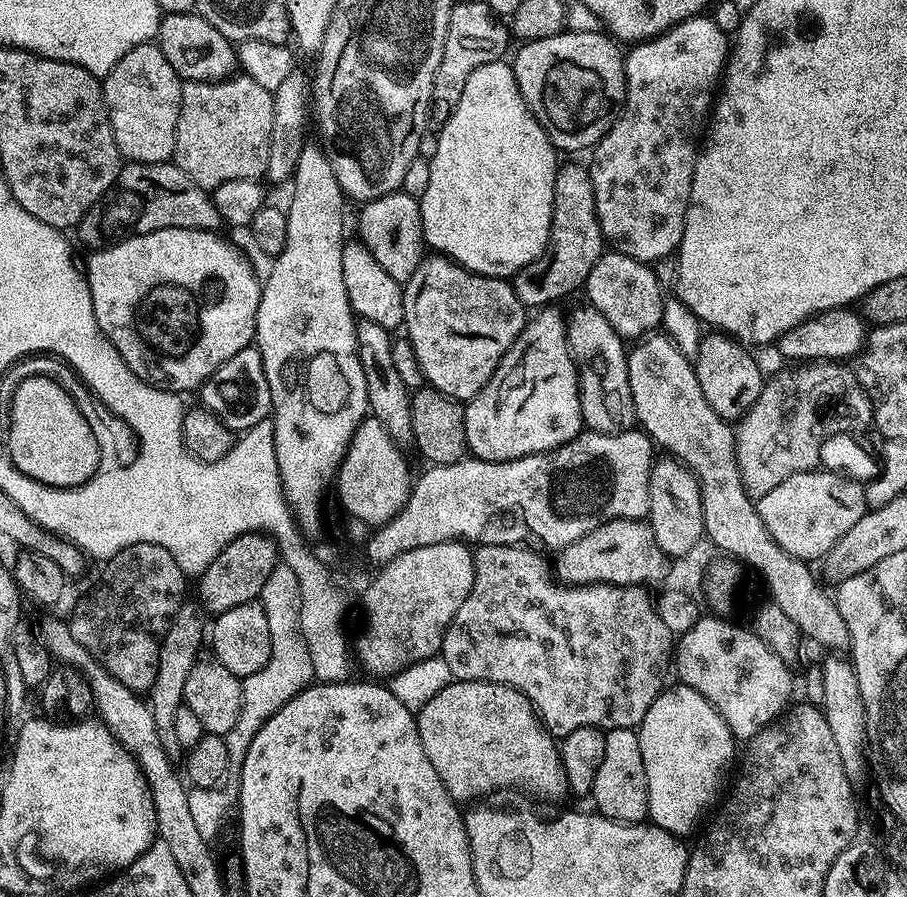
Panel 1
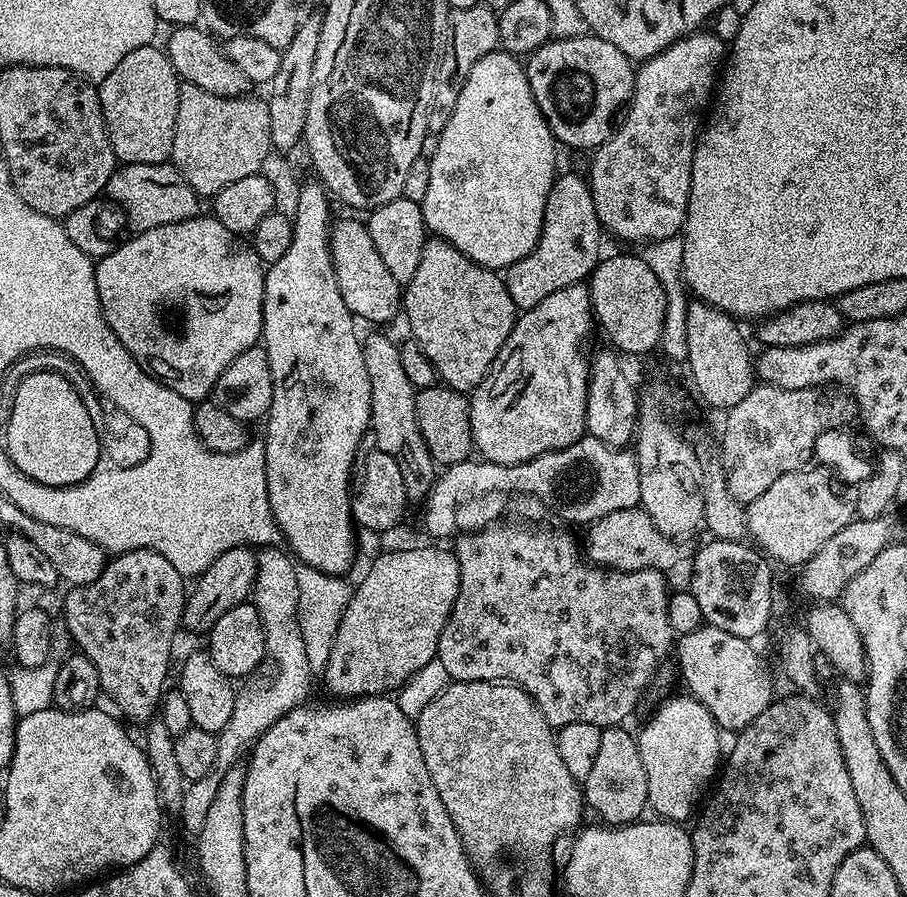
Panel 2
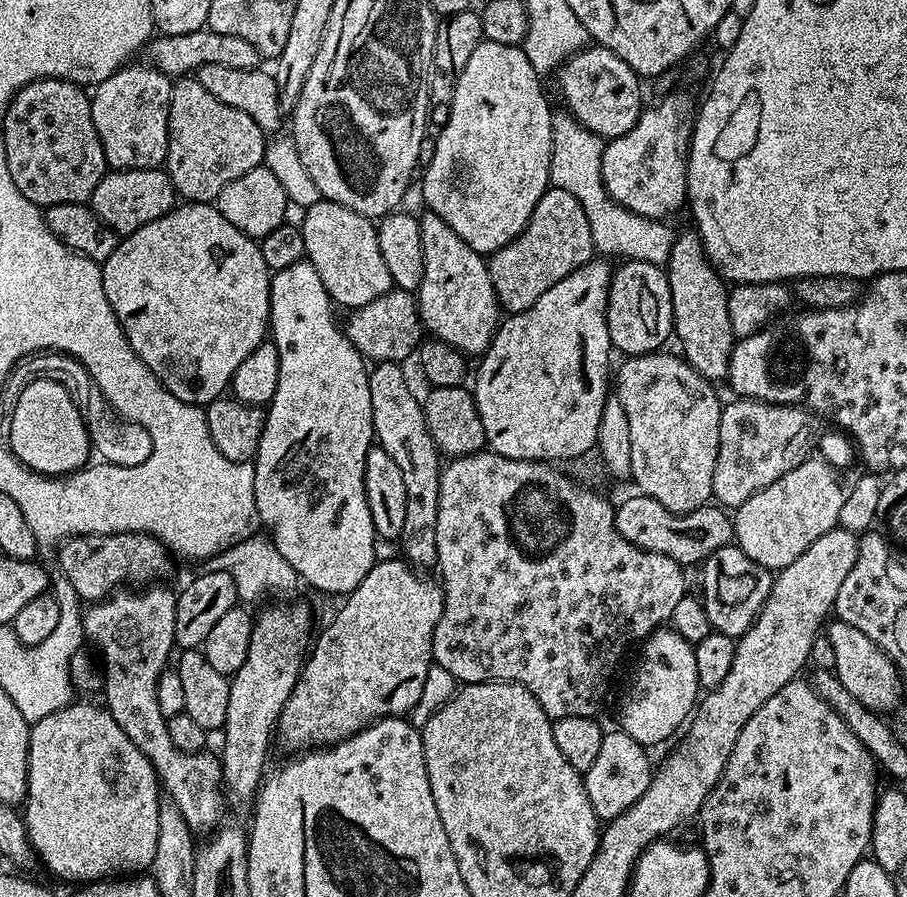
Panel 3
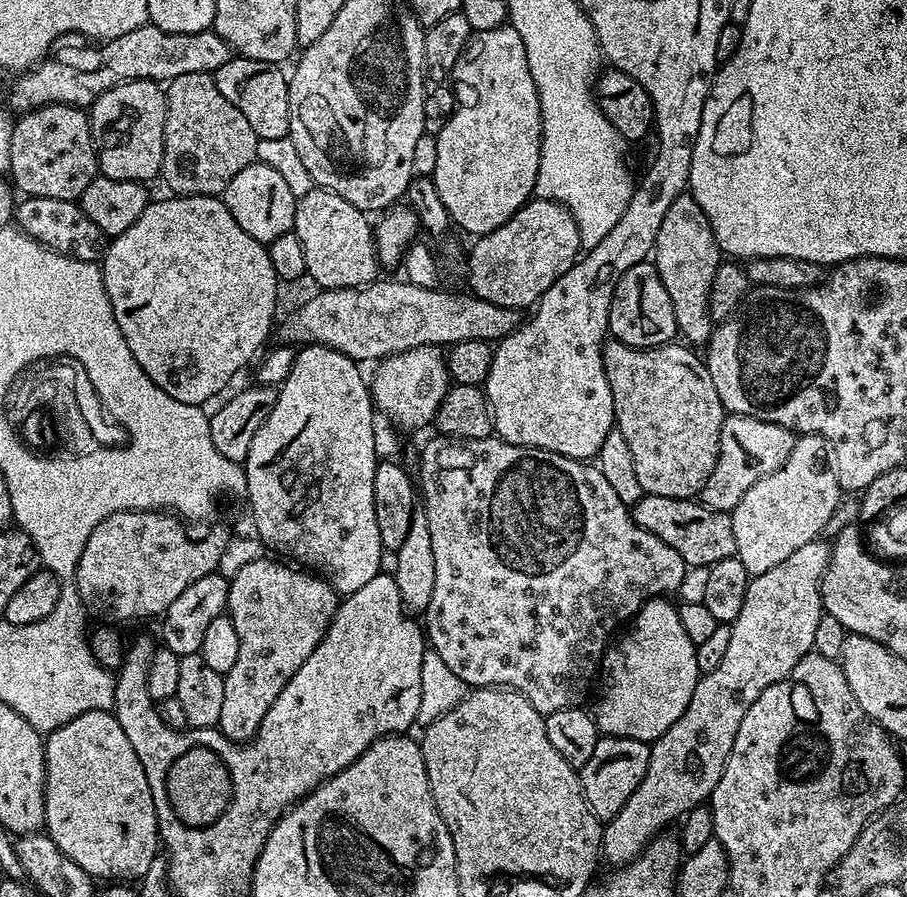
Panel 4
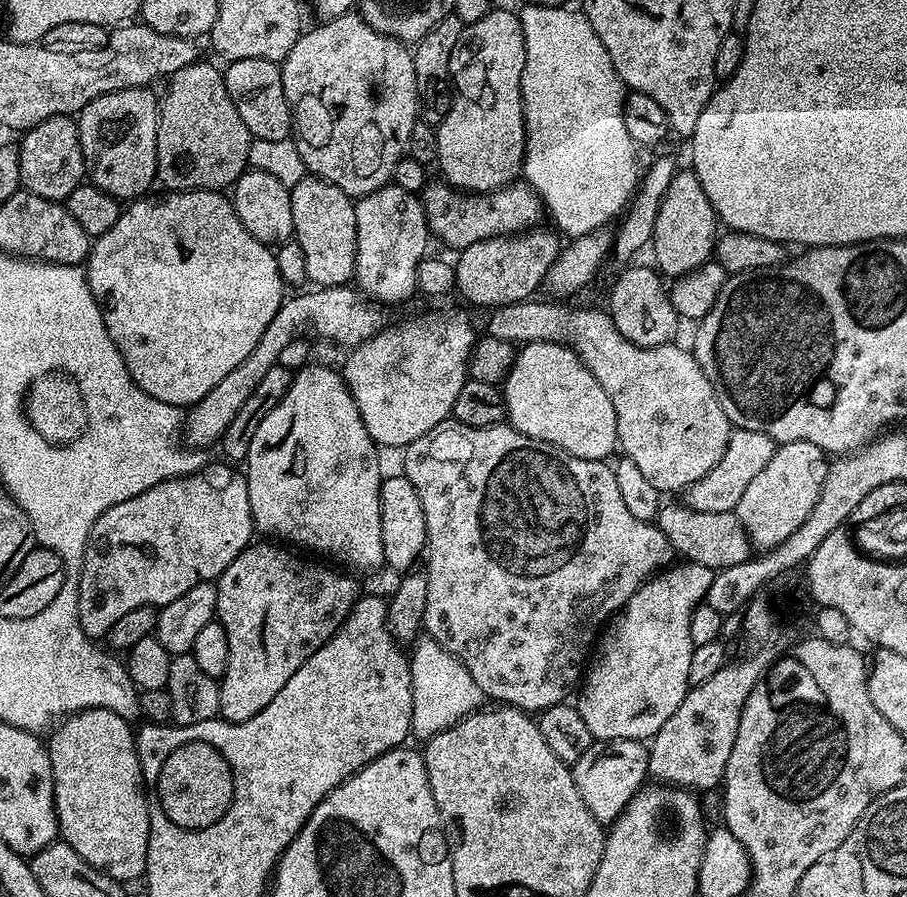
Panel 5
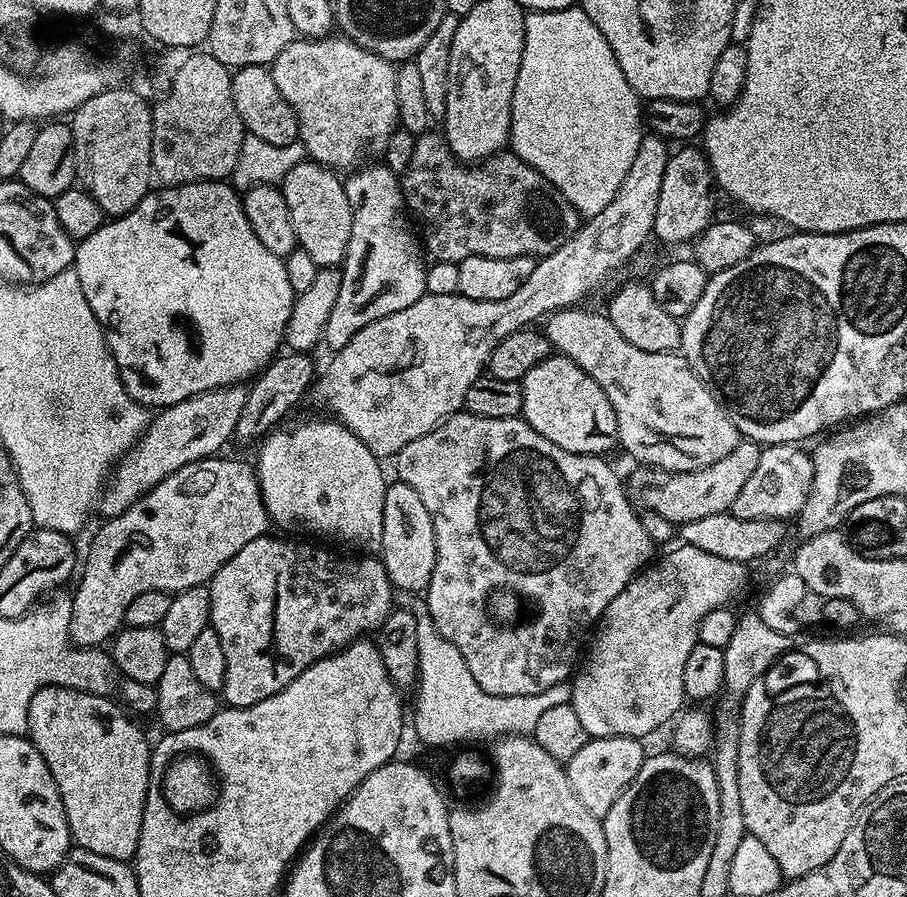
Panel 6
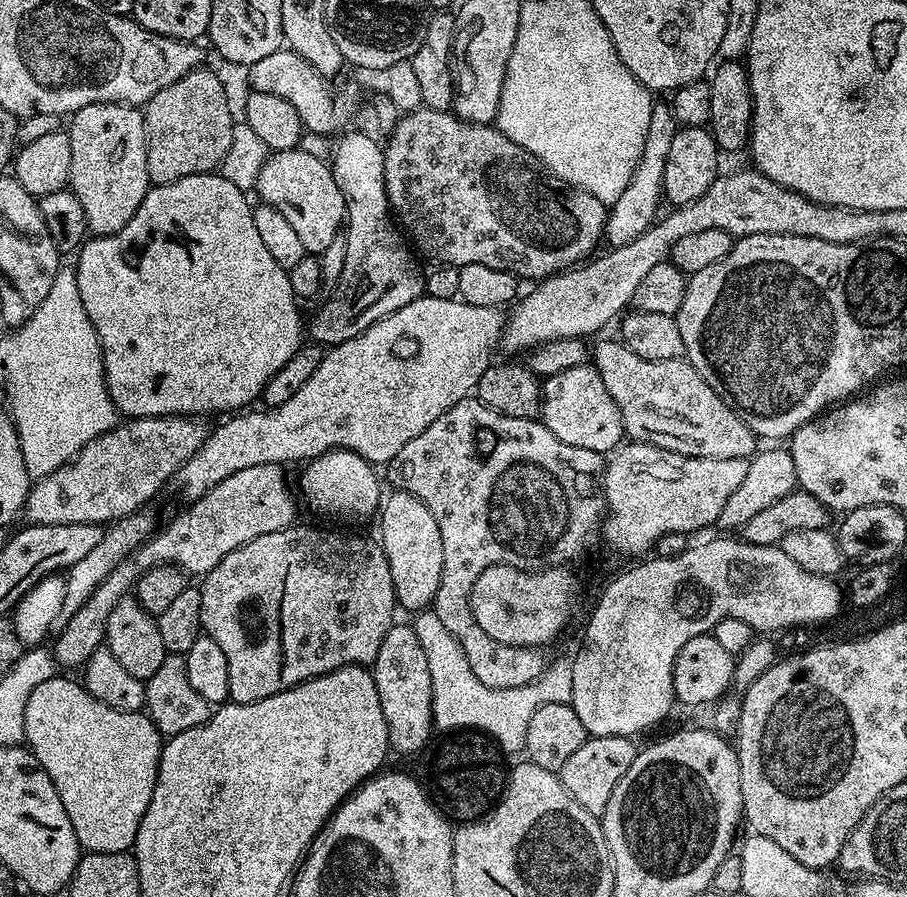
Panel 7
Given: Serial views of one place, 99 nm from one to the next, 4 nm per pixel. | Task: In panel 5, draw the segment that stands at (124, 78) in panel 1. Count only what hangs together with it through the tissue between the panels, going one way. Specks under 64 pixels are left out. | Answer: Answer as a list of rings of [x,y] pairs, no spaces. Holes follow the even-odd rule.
[[[151,87],[114,90],[94,98],[78,113],[80,145],[86,176],[106,194],[121,202],[131,202],[149,195],[148,187],[157,183],[156,118],[158,96]]]

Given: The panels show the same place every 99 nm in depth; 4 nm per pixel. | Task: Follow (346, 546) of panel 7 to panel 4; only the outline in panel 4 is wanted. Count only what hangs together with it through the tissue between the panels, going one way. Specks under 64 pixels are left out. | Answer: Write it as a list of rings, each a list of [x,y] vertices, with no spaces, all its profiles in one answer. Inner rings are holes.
[[[254,560],[242,566],[228,582],[226,615],[232,619],[234,630],[238,633],[238,662],[234,662],[229,672],[223,673],[222,718],[218,727],[222,735],[237,742],[255,738],[258,726],[262,726],[262,718],[266,718],[266,710],[270,710],[270,706],[274,706],[274,698],[282,694],[282,686],[294,678],[298,666],[302,666],[302,662],[314,654],[318,642],[322,642],[341,601],[341,597],[323,576],[308,570],[299,572],[296,569],[299,567],[276,560]]]

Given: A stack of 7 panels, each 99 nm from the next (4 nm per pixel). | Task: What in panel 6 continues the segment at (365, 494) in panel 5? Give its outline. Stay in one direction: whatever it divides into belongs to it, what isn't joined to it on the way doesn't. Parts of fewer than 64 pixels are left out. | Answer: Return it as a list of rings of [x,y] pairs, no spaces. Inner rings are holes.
[[[323,418],[324,420],[304,420],[301,424],[292,424],[289,428],[281,427],[279,430],[273,430],[259,441],[260,453],[254,459],[256,476],[260,479],[260,489],[264,505],[268,511],[269,521],[280,528],[285,528],[285,533],[296,534],[292,532],[309,532],[312,536],[325,536],[328,540],[341,540],[344,544],[372,544],[379,545],[382,538],[382,506],[384,505],[384,489],[386,479],[384,472],[380,469],[381,461],[362,442],[362,438],[355,436],[344,424],[335,418]]]

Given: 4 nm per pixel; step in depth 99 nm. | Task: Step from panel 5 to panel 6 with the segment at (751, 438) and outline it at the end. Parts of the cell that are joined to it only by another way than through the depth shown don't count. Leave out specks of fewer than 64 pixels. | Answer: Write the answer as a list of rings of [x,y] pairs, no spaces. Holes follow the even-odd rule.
[[[744,438],[738,446],[734,446],[734,450],[730,450],[730,454],[726,454],[726,458],[718,458],[718,462],[702,470],[664,472],[660,468],[640,466],[637,467],[637,472],[626,480],[626,484],[630,489],[631,499],[641,509],[644,507],[649,513],[666,518],[677,526],[686,522],[698,522],[698,518],[722,514],[731,509],[734,498],[738,498],[742,486],[746,486],[750,474],[754,474],[754,469],[758,466],[760,449],[761,445],[755,440]]]

